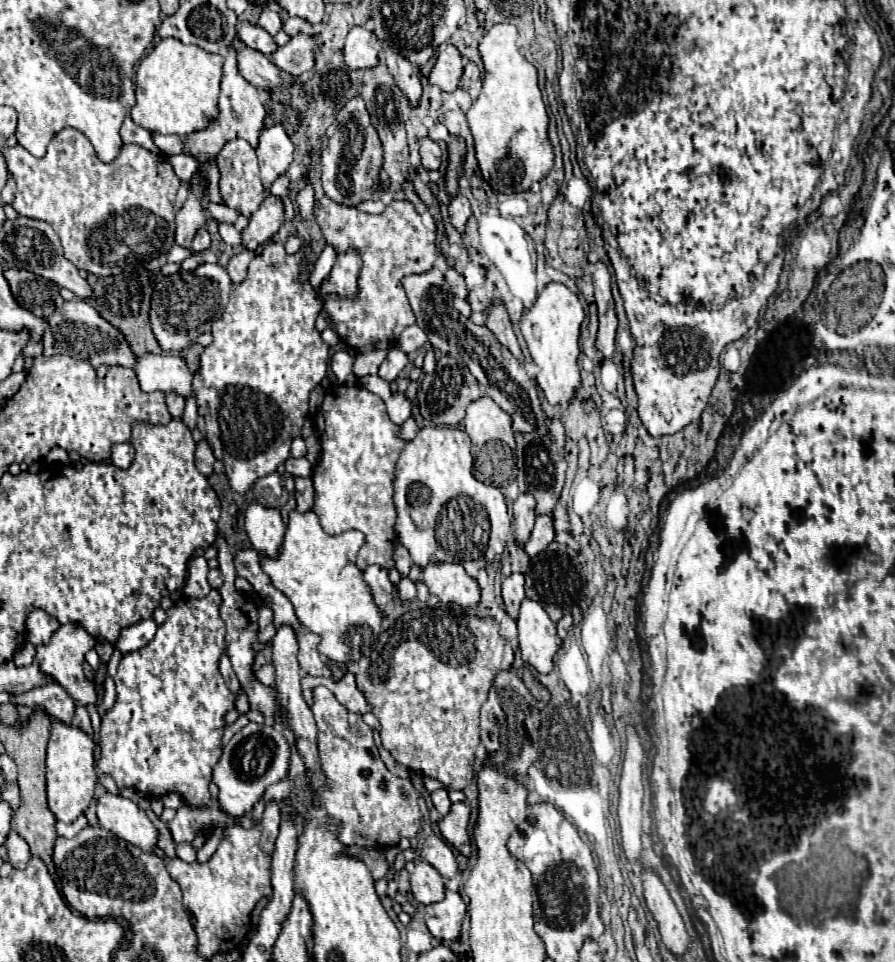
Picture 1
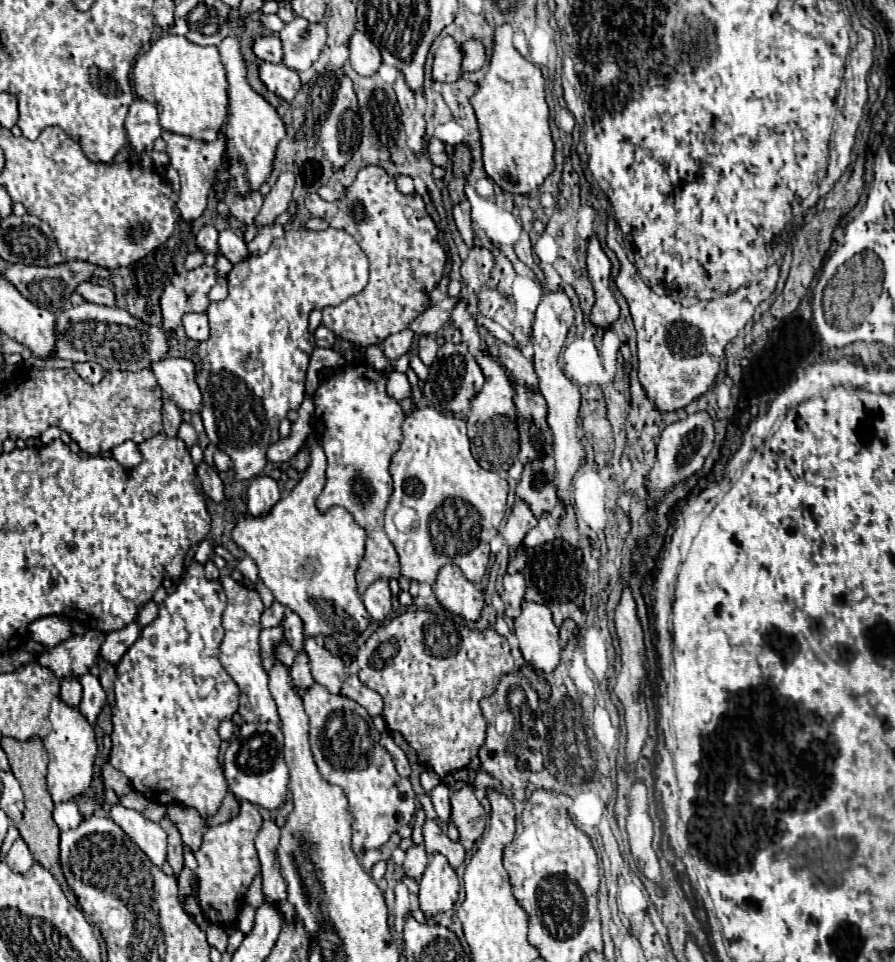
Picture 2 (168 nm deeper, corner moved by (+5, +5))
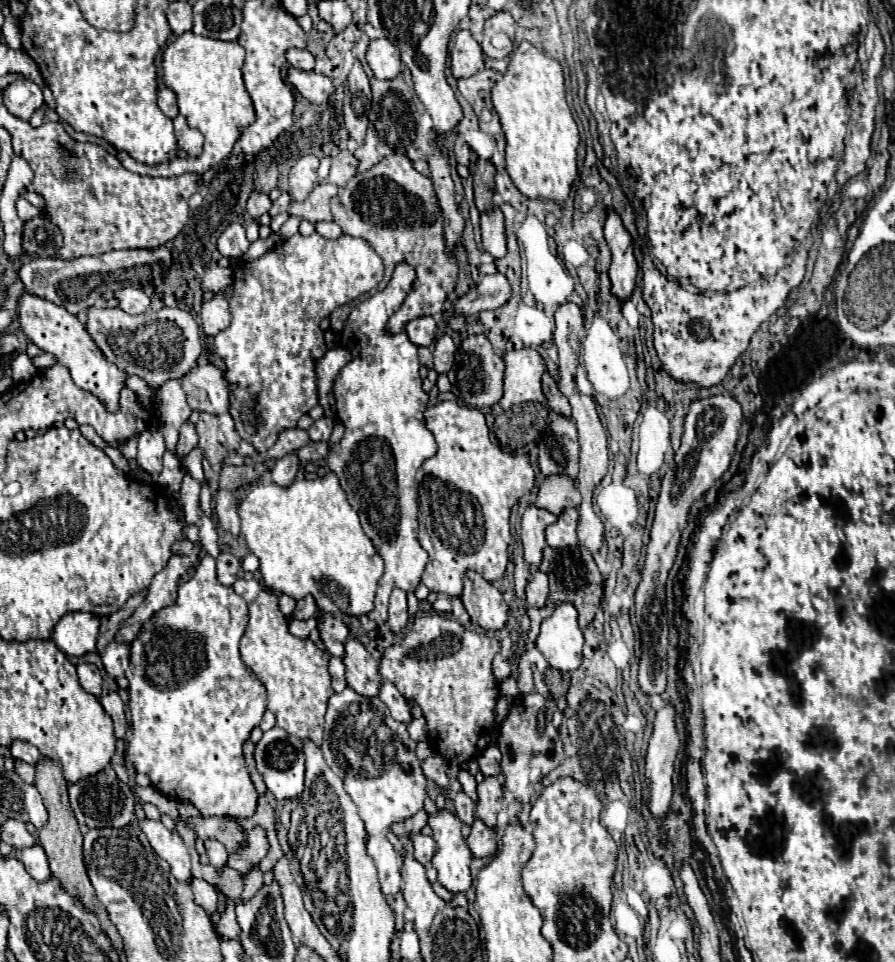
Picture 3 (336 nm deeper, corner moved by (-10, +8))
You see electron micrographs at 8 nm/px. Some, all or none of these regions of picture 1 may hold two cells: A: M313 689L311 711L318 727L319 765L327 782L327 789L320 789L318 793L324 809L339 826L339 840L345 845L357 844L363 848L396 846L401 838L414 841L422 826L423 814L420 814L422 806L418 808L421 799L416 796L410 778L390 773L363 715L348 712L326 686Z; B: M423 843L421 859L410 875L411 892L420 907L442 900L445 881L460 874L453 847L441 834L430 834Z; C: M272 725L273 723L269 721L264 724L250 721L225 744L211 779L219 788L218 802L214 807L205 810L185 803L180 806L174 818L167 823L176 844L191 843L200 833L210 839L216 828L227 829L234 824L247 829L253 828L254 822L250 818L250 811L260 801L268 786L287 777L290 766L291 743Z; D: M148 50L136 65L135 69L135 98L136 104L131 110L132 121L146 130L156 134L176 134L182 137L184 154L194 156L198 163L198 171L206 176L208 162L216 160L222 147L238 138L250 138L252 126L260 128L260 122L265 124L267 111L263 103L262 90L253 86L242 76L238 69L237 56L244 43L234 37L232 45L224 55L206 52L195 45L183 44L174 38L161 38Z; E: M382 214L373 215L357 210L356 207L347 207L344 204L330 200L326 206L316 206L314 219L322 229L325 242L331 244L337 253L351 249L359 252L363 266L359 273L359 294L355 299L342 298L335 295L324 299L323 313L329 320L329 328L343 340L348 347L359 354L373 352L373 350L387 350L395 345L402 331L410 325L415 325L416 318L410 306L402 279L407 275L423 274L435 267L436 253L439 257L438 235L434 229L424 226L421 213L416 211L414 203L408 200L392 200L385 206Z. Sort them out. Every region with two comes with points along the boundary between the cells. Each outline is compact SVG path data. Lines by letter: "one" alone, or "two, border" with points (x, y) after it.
A: one
B: two, border (421, 858), (425, 859), (445, 880)
C: two, border (218, 804), (223, 811), (230, 815), (248, 815)
D: two, border (224, 55), (218, 87), (218, 114), (203, 129), (193, 131), (182, 137)
E: one

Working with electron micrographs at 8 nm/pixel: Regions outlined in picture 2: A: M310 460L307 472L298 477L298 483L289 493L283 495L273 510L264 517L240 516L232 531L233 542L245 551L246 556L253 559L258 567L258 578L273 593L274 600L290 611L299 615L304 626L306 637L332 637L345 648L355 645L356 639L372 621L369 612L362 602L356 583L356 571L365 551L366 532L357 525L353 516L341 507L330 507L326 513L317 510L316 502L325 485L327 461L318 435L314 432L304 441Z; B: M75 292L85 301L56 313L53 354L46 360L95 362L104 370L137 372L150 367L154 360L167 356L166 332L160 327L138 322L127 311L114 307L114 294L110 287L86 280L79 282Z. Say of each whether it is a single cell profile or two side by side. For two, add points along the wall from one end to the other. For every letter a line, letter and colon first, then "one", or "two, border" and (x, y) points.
A: one
B: two, border (85, 301), (89, 300), (113, 306)

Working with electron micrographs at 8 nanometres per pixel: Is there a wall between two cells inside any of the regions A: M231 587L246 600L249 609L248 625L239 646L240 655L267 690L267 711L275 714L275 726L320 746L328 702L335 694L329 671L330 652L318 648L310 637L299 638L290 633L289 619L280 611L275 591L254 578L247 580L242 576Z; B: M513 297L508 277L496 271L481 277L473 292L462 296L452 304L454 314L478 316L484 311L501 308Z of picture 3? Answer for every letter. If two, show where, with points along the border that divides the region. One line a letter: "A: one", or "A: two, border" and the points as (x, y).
A: one
B: one

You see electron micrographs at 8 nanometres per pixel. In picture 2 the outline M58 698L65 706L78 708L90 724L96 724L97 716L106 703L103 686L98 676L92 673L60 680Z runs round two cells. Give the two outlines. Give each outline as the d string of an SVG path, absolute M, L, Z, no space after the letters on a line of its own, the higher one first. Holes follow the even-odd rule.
M92 673L78 676L82 688L82 698L78 710L90 724L96 724L97 716L106 703L106 694L99 678Z
M78 677L63 678L63 680L60 680L58 698L61 698L61 702L65 703L65 706L73 708L79 707L82 698L82 688Z

